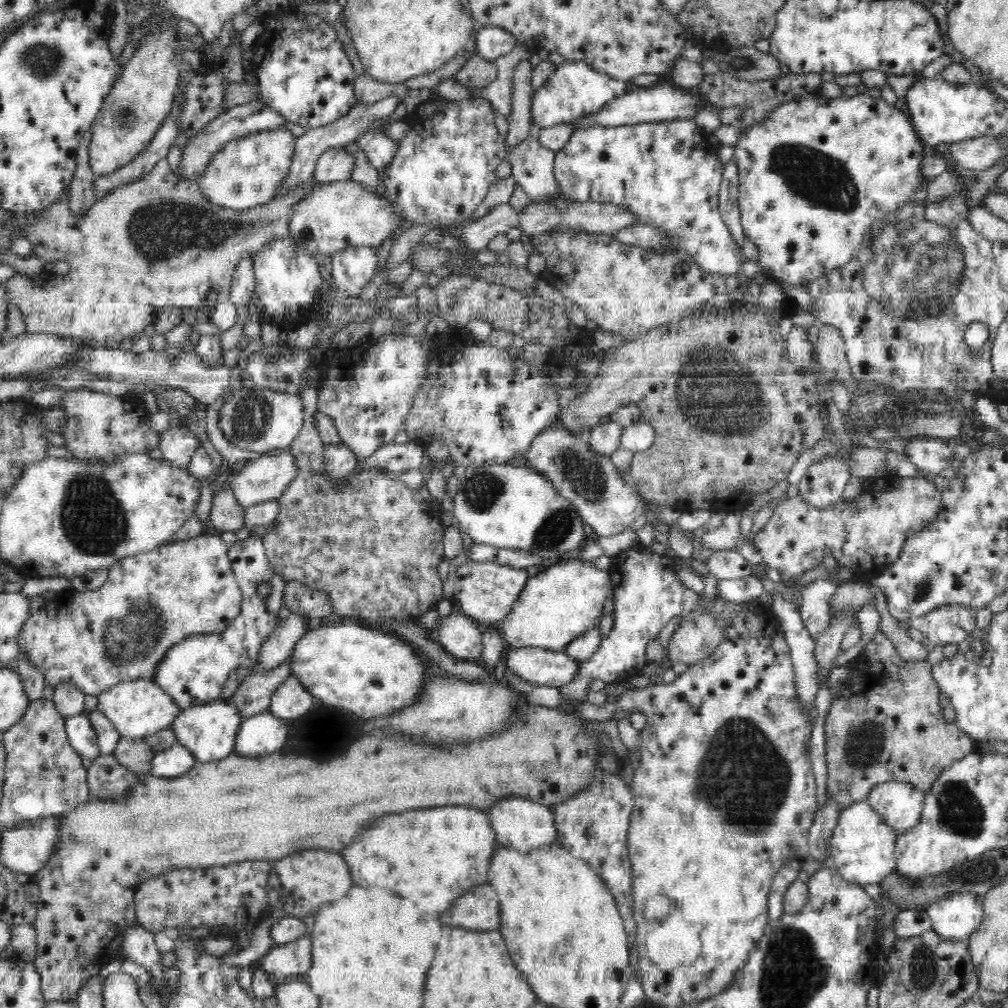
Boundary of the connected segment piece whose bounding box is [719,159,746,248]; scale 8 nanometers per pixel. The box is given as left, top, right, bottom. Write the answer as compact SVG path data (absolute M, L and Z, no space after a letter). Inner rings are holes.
M731 159L724 164L722 184L719 192L719 211L722 219L728 225L729 231L742 248L746 242L746 235L741 225L741 214L739 209L739 172L736 163Z

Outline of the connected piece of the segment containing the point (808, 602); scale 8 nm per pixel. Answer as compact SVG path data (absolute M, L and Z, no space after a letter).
M818 578L803 586L799 611L810 636L816 641L818 634L830 626L834 608L830 598L837 587L826 578Z

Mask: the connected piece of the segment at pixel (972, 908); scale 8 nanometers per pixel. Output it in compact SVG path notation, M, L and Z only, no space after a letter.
M955 893L928 906L933 931L946 942L968 940L984 918L983 898L973 893Z

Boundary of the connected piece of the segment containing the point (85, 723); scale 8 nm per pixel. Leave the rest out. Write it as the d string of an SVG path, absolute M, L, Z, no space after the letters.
M86 712L65 717L65 731L70 746L83 758L98 758L101 755L98 737L93 729L92 720Z

